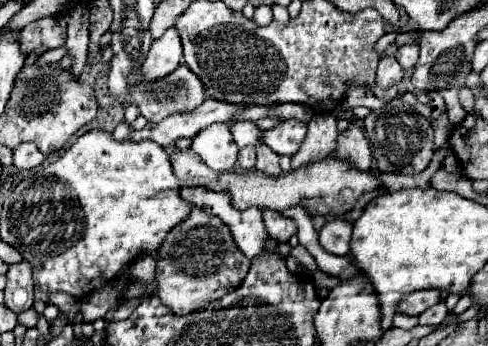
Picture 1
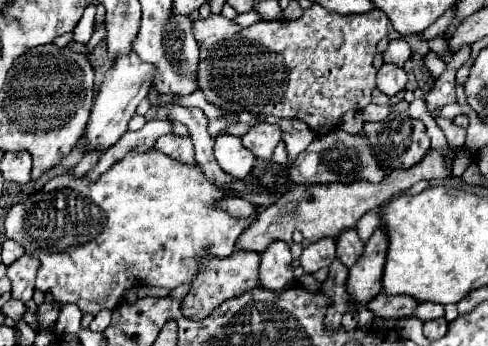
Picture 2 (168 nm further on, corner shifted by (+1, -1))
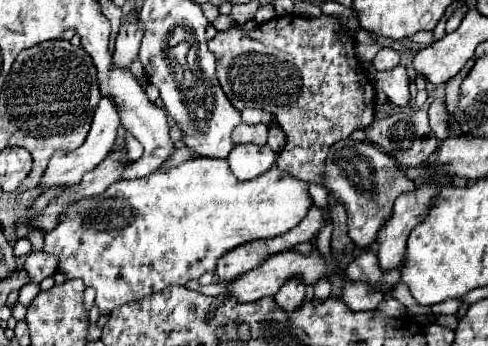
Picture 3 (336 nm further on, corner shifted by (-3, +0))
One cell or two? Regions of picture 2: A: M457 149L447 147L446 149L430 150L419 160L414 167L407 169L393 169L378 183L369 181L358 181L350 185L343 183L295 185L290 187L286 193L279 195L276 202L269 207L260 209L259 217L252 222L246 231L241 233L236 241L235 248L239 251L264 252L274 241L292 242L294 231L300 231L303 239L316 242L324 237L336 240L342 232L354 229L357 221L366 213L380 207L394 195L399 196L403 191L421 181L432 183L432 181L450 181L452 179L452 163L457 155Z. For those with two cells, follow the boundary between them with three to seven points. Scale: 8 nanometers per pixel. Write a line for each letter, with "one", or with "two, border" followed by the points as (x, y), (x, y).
A: one

